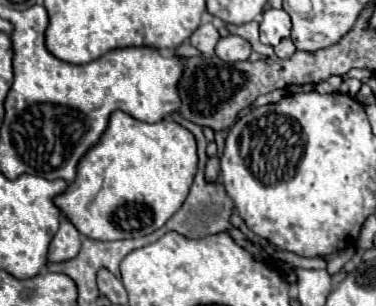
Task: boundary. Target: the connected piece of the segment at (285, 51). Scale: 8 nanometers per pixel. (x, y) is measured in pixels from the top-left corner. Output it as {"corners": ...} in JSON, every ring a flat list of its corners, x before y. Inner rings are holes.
{"corners":[[283,39,283,41,275,47,275,55,277,55,277,57,281,57,281,59,291,57,295,51,297,51,297,49,295,49,295,45,293,45,293,41,291,41,291,39]]}

